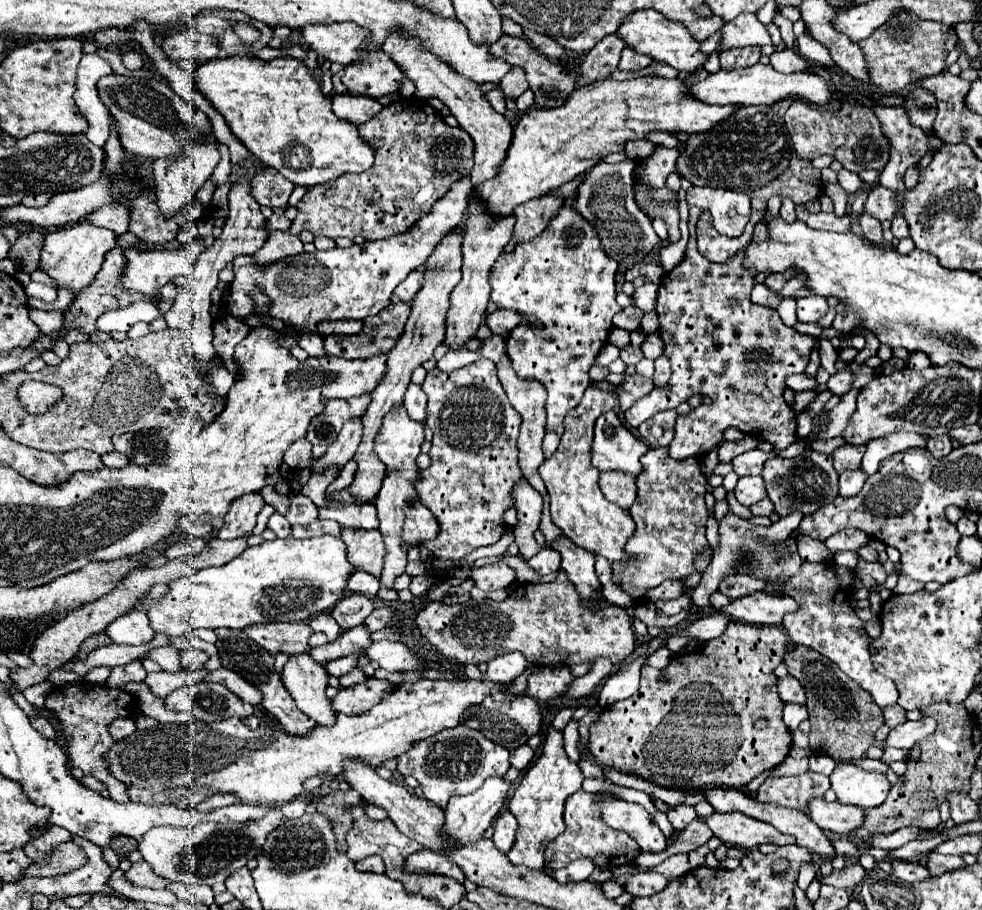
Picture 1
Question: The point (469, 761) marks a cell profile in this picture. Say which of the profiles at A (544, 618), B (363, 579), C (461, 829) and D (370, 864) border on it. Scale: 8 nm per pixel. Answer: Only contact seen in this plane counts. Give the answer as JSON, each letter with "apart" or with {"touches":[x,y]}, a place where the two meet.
{"A":"apart","B":"apart","C":{"touches":[472,792]},"D":"apart"}

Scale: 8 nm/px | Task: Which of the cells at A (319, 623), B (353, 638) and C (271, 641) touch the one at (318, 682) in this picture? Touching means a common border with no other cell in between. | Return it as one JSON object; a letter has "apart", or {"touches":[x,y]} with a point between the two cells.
{"A":"apart","B":{"touches":[313,658]},"C":{"touches":[298,653]}}

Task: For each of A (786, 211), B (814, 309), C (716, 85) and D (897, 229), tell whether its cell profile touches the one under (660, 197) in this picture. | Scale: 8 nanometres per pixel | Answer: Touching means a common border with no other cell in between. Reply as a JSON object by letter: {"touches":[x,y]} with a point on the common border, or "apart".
{"A":"apart","B":"apart","C":"apart","D":"apart"}

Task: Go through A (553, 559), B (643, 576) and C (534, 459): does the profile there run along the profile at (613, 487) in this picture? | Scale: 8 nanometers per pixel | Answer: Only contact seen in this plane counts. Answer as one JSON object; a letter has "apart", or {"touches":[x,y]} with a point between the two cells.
{"A":"apart","B":{"touches":[636,494]},"C":"apart"}

